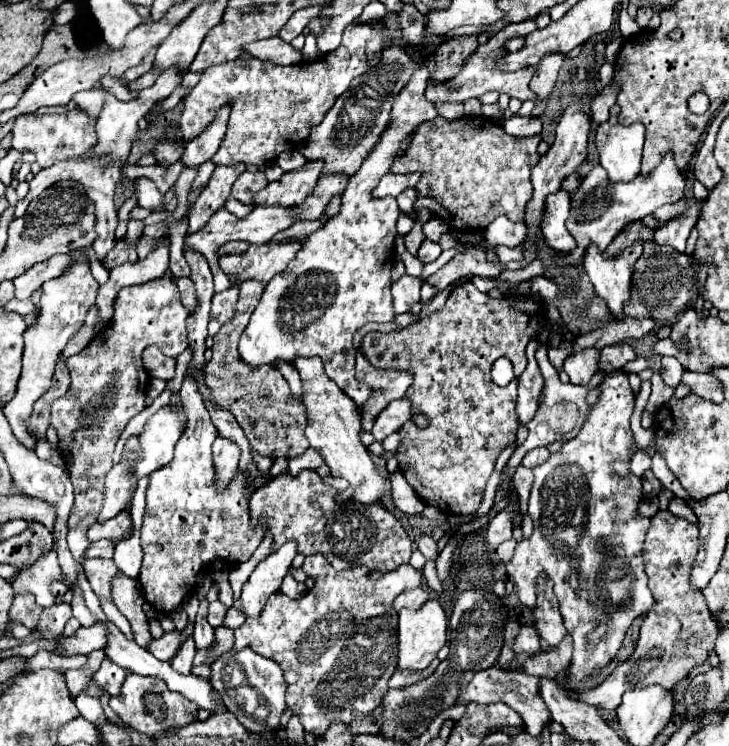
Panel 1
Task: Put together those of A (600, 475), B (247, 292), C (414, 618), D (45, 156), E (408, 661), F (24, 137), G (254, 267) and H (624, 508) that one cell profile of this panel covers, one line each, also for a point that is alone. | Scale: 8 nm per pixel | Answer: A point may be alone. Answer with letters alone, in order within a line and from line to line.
A H
B
C E
D F
G

